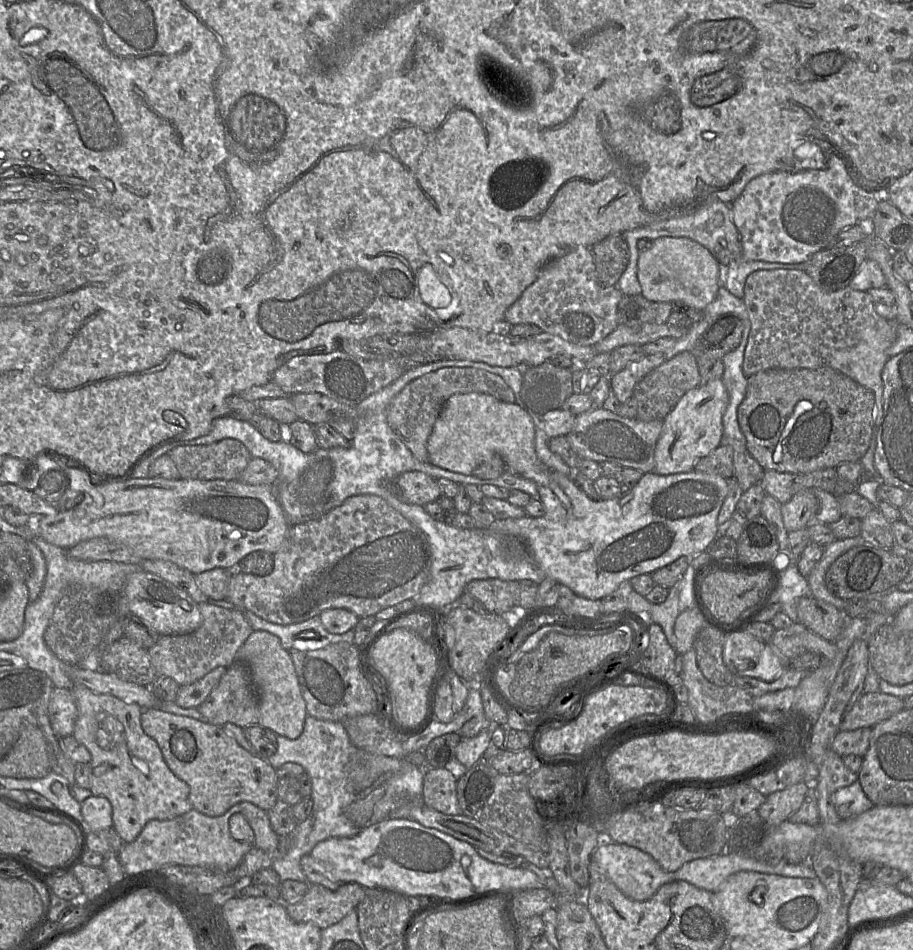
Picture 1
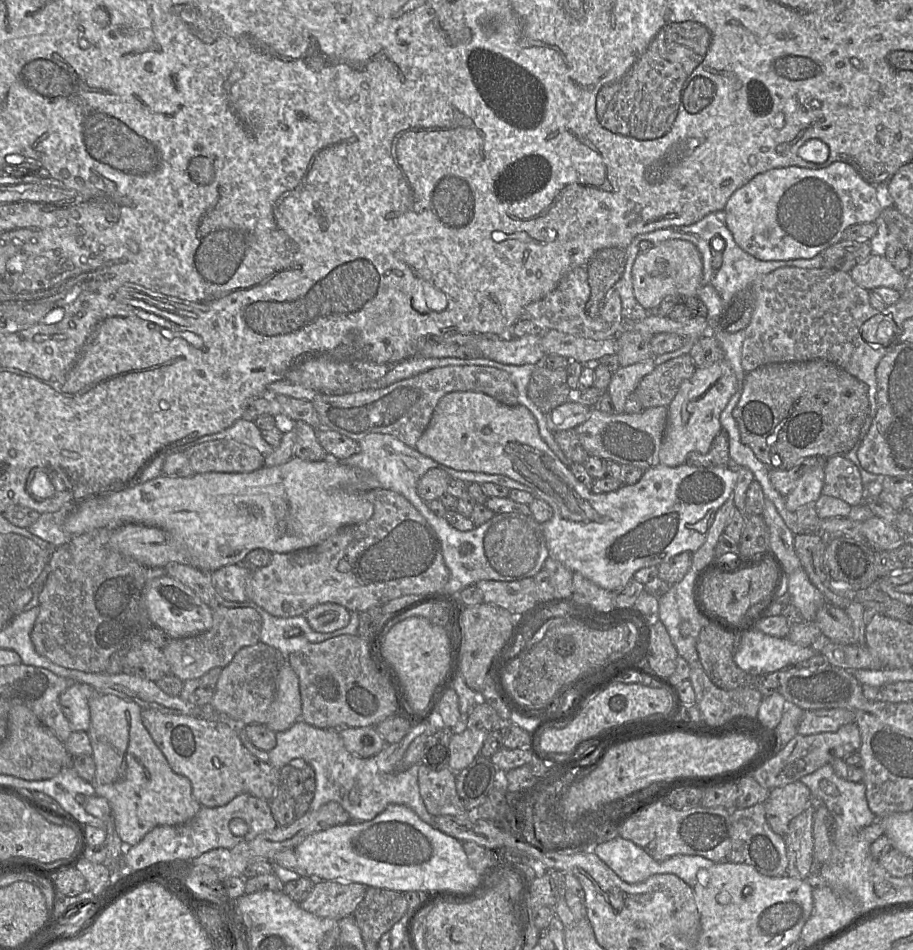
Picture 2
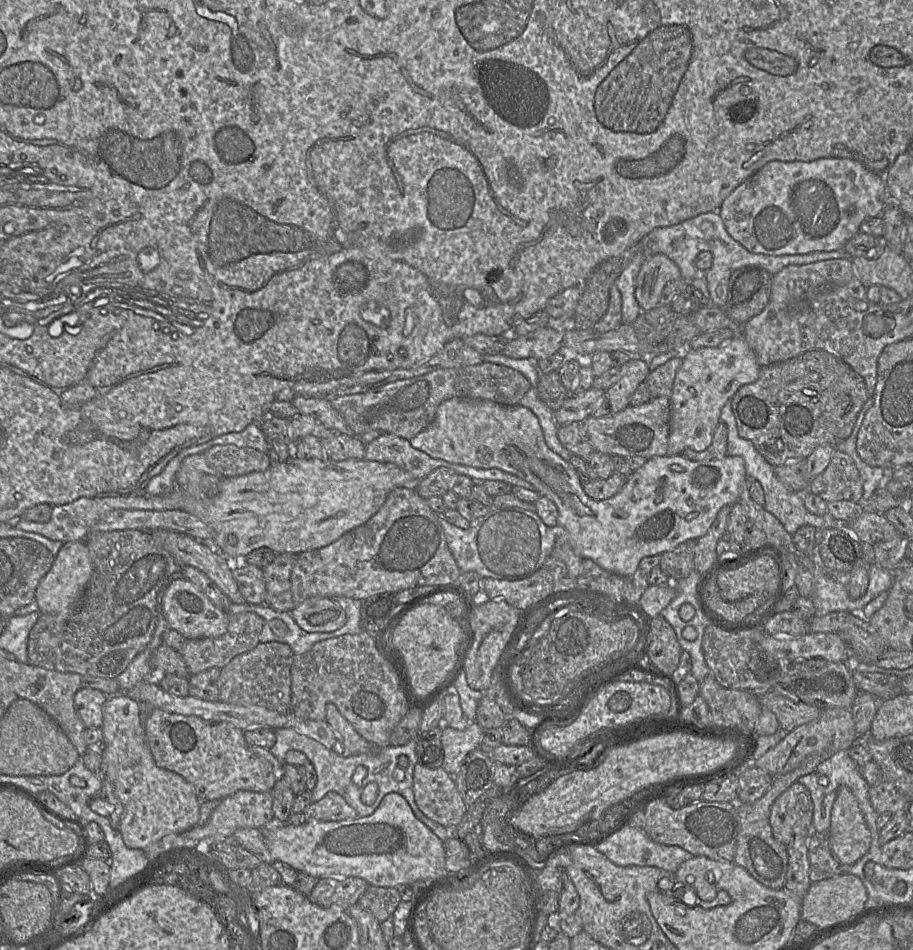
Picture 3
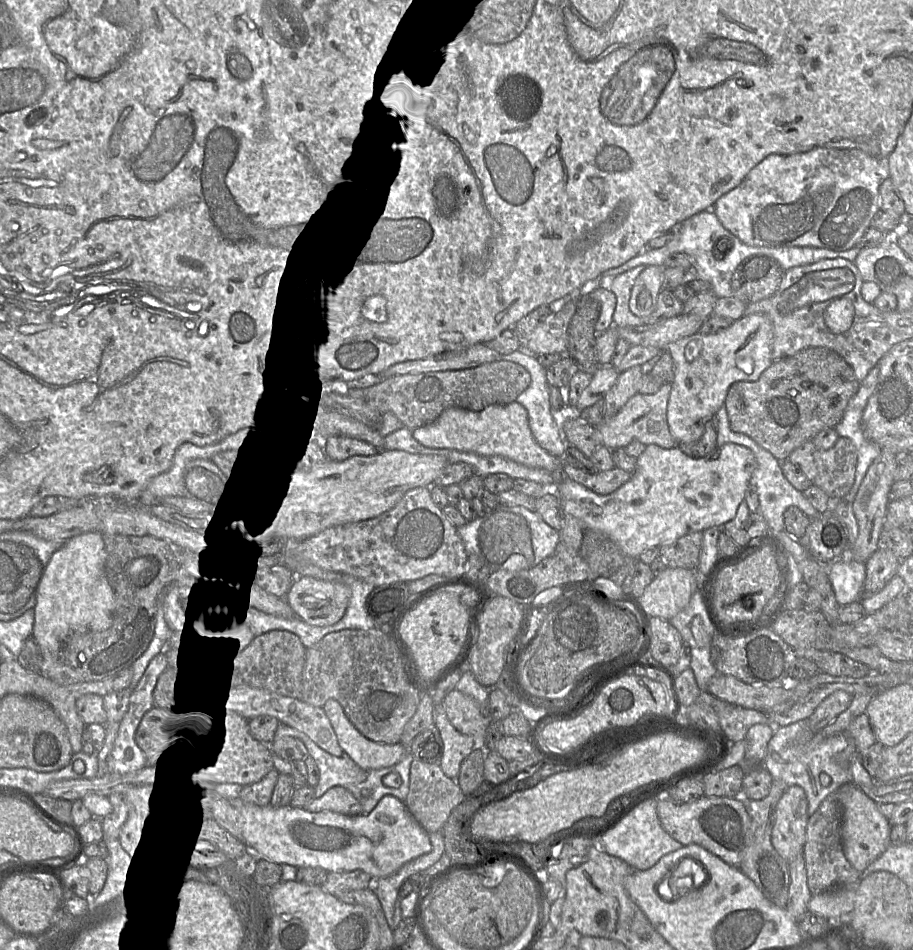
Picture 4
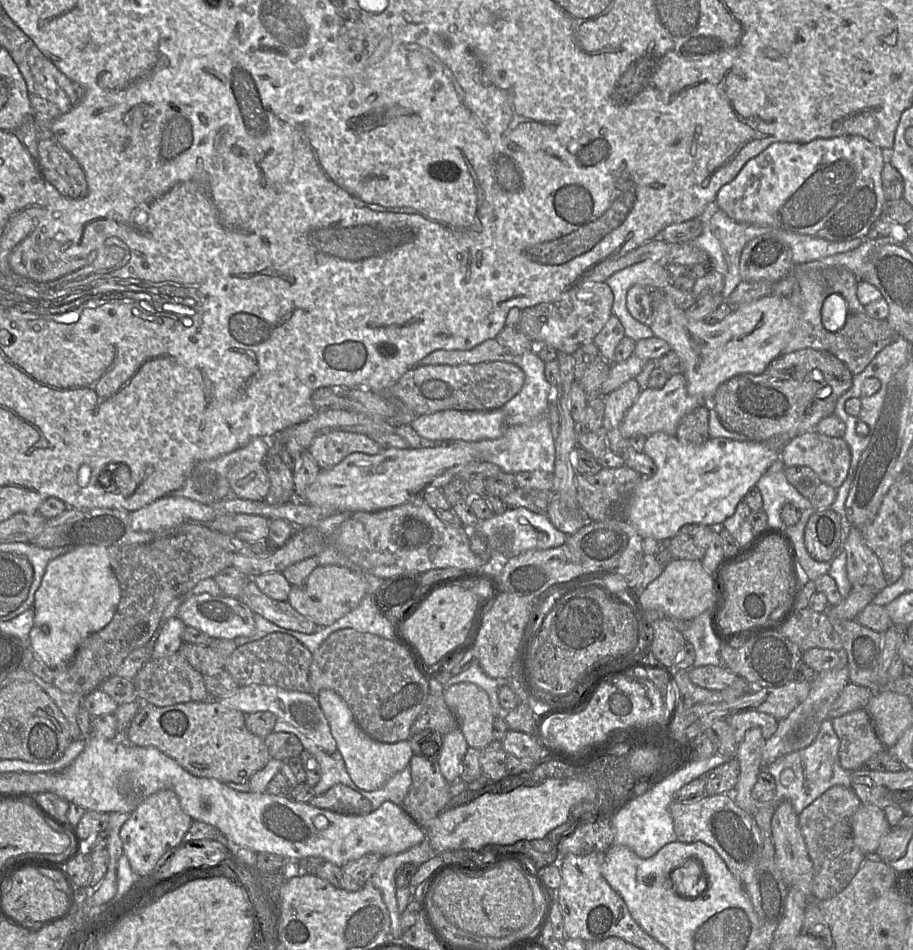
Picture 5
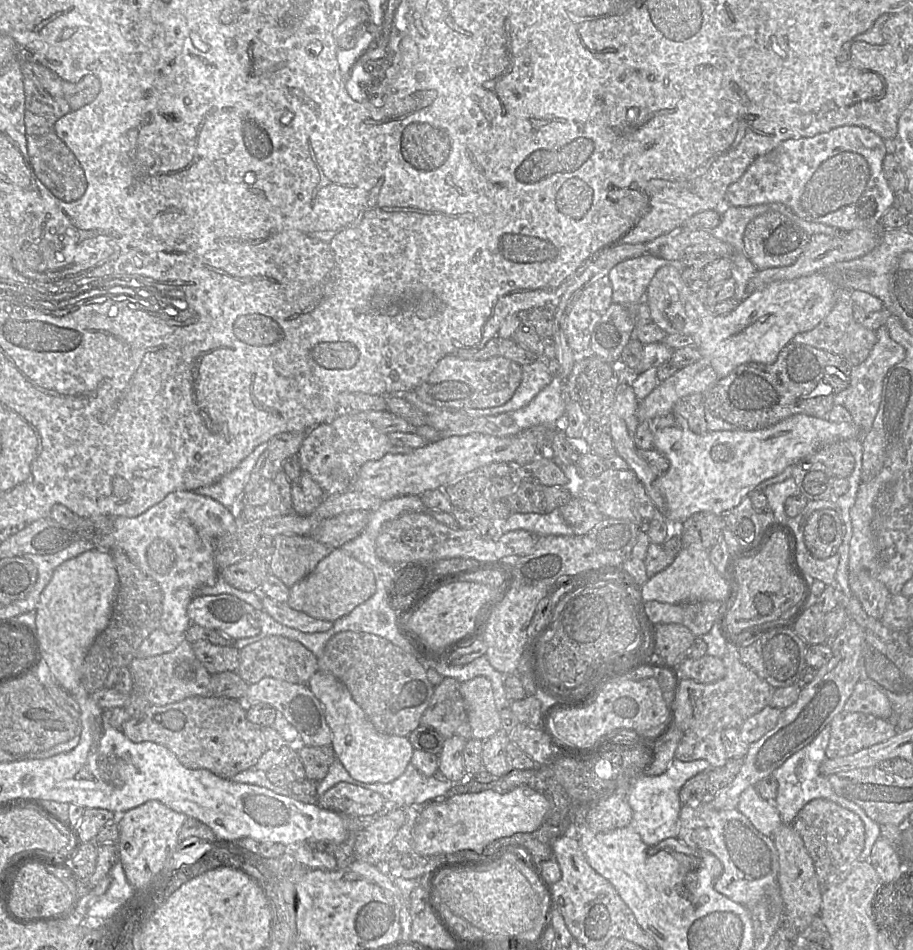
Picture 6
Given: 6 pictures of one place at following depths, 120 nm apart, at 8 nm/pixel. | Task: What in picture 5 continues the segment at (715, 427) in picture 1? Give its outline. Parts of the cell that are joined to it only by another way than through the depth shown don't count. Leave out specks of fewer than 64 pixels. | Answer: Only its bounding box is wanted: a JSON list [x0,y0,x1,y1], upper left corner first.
[648,295,799,403]

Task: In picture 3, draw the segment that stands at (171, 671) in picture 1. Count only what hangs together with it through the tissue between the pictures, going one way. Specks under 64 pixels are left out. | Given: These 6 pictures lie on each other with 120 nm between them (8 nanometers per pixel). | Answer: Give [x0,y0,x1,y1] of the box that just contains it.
[177,612,264,675]

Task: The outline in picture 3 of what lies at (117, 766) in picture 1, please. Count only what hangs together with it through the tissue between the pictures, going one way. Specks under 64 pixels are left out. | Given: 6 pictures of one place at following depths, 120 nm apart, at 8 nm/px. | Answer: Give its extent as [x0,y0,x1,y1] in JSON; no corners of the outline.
[95,692,201,849]

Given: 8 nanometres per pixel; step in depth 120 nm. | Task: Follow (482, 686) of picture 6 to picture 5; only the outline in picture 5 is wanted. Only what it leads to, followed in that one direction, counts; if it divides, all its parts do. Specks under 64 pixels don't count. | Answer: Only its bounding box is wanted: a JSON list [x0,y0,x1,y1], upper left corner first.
[443,682,494,750]

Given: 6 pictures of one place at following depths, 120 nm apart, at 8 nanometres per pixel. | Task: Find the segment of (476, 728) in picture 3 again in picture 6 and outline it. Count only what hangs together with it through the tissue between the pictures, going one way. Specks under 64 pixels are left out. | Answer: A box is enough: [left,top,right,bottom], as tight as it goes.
[439,736,467,782]

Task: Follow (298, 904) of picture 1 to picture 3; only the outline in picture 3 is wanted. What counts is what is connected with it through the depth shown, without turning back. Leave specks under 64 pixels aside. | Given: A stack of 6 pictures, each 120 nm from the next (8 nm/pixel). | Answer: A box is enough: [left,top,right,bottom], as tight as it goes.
[308,877,368,909]

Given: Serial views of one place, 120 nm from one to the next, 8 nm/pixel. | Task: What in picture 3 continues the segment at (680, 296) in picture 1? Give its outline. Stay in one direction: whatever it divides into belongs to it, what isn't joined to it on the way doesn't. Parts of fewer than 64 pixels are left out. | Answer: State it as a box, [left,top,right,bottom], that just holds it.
[635,255,680,312]

